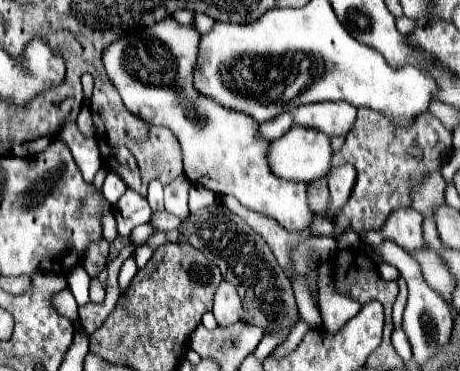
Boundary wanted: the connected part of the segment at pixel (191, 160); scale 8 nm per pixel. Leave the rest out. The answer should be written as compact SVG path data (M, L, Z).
M170 16L150 28L144 28L140 40L136 40L136 34L128 34L110 44L104 50L104 66L112 84L118 88L124 104L132 114L136 114L144 122L166 126L176 134L182 146L184 174L194 184L202 184L220 196L236 196L242 206L276 218L286 230L300 232L308 228L312 224L308 208L308 188L312 186L312 182L280 180L278 176L272 176L272 170L268 168L268 148L272 142L260 136L258 122L244 112L232 112L230 108L224 108L222 104L216 104L214 100L208 100L206 96L200 96L200 92L196 92L196 88L192 86L192 74L196 68L198 44L200 32L192 26L178 24Z

